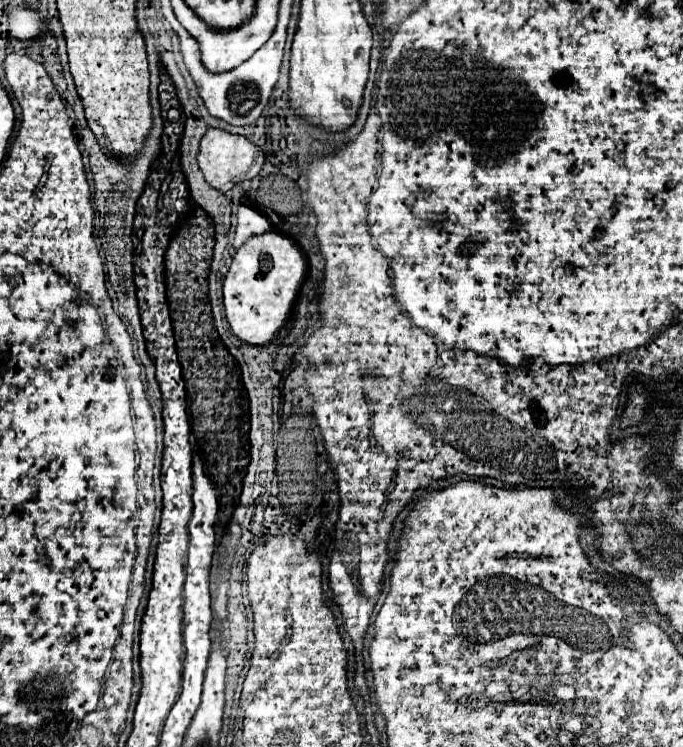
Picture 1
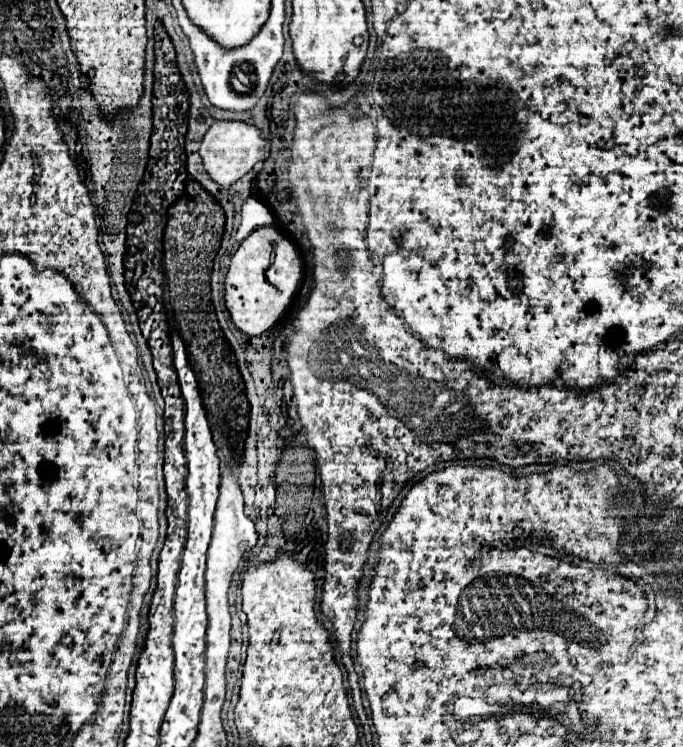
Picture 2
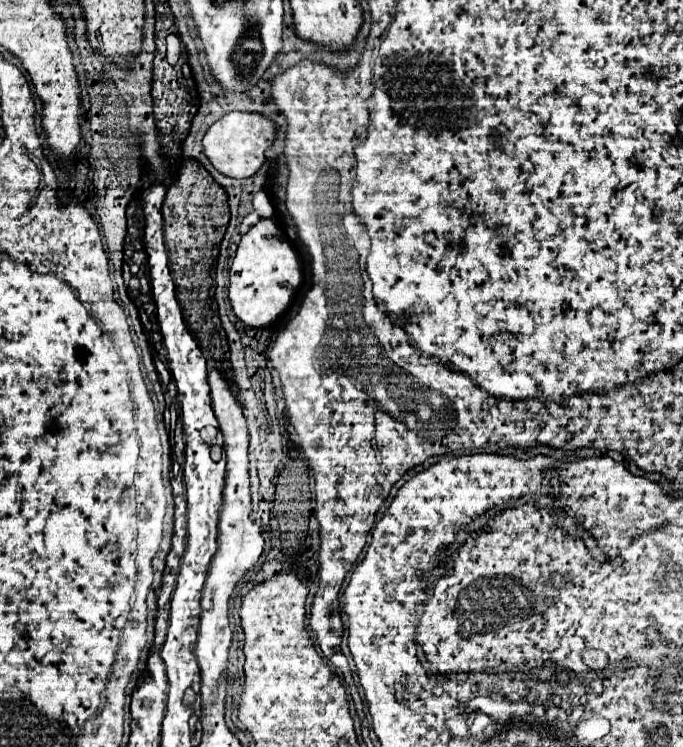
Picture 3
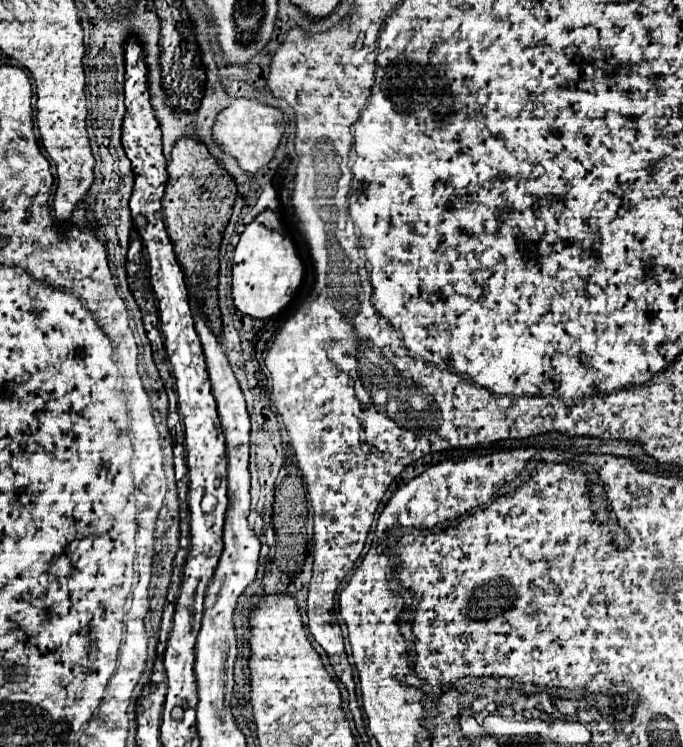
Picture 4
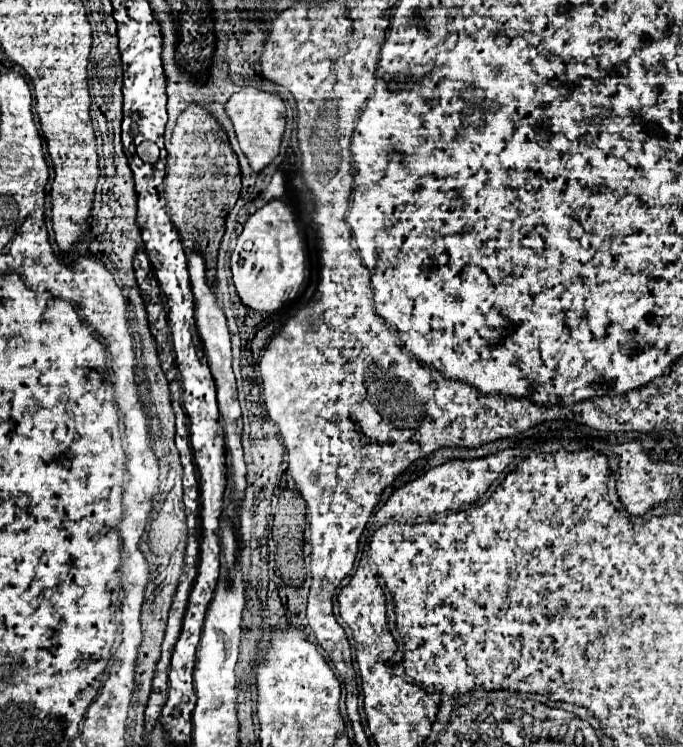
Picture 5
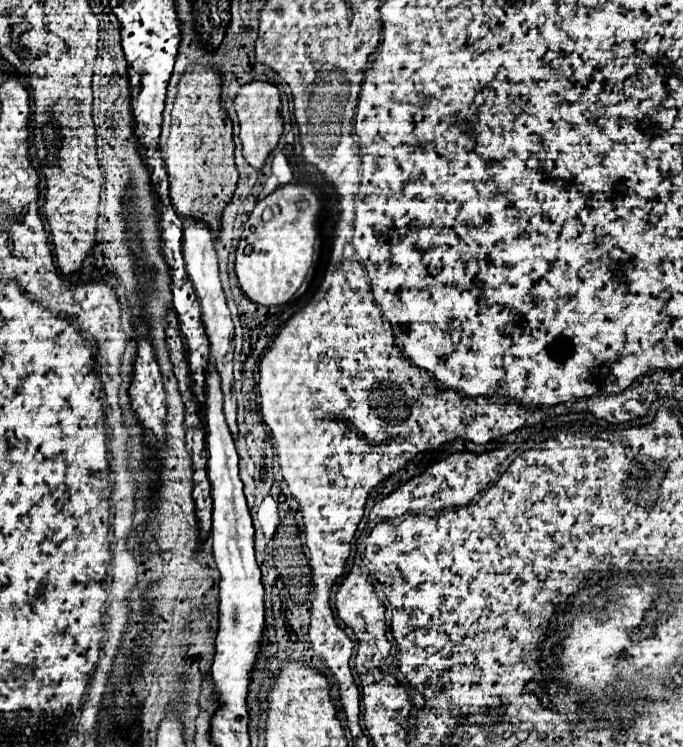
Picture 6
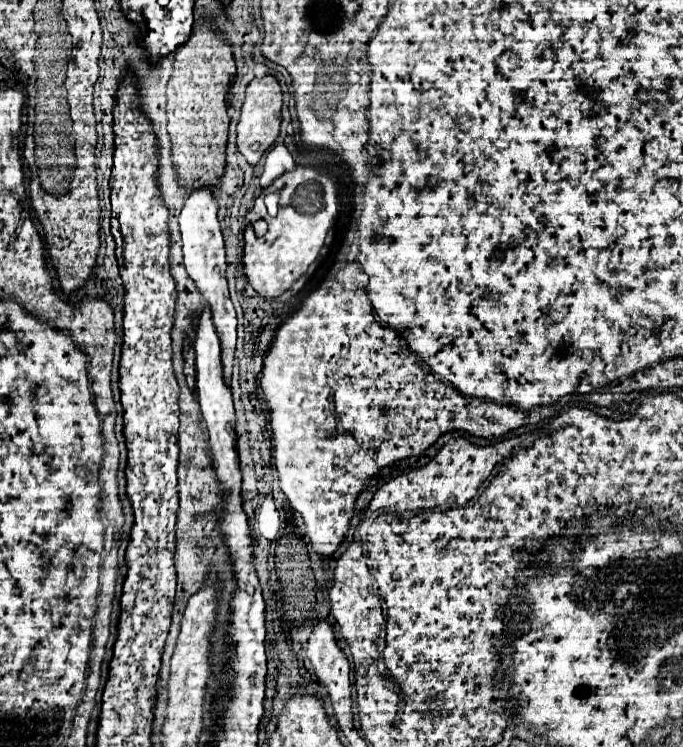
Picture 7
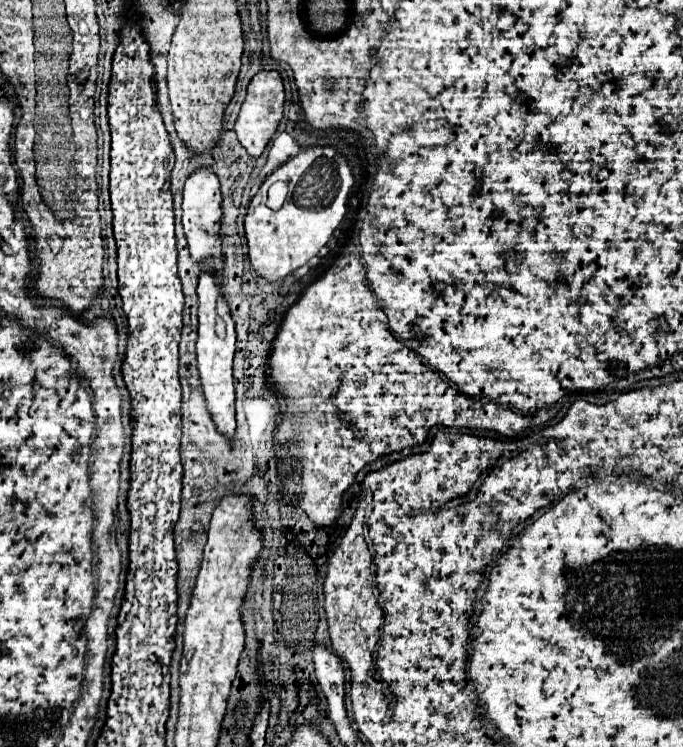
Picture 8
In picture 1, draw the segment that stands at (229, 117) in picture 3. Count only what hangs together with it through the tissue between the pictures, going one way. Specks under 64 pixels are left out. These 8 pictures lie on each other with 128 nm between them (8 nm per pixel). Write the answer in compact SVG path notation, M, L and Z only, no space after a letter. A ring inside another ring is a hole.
M208 128L208 132L202 136L200 140L200 150L198 150L198 168L204 174L204 180L220 190L220 192L228 192L232 190L236 184L244 182L244 180L252 180L254 176L258 176L258 172L264 166L264 152L258 150L248 138L244 136L234 136L230 132L218 130L218 128Z

